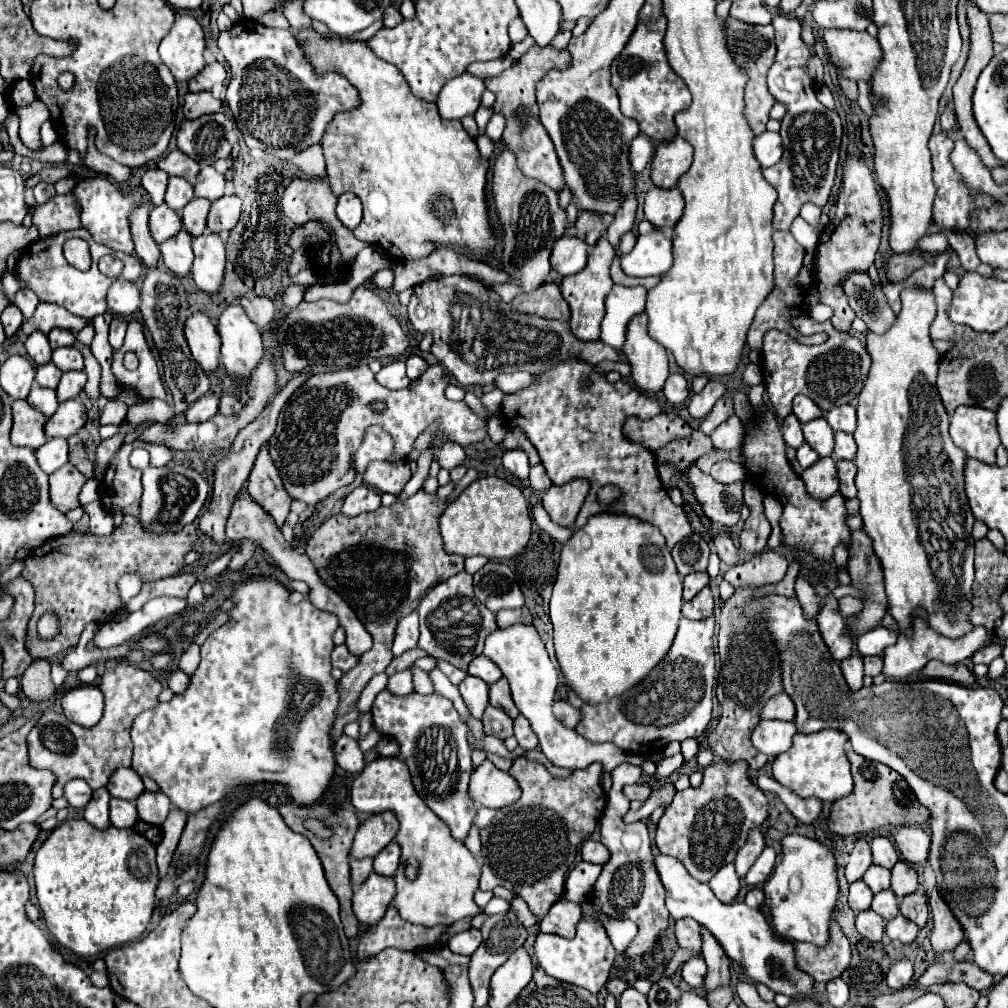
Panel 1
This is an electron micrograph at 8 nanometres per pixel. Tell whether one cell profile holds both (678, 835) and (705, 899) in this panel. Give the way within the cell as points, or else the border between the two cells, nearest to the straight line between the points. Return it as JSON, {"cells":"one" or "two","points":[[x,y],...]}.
{"cells":"two","points":[[660,853],[673,855],[685,866],[688,873],[695,880],[708,883]]}

